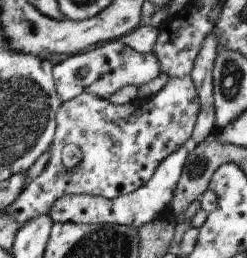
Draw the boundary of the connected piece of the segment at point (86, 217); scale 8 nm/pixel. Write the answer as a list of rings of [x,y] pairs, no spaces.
[[[184,146],[176,148],[170,156],[166,156],[158,166],[154,174],[130,194],[116,196],[116,198],[105,199],[100,196],[92,196],[90,194],[64,194],[62,198],[54,200],[50,210],[48,211],[49,218],[54,223],[74,223],[85,225],[97,224],[119,224],[132,226],[132,228],[140,228],[152,220],[158,220],[159,217],[168,211],[174,187],[178,184],[178,179],[181,175],[181,170],[186,158],[187,150]]]

